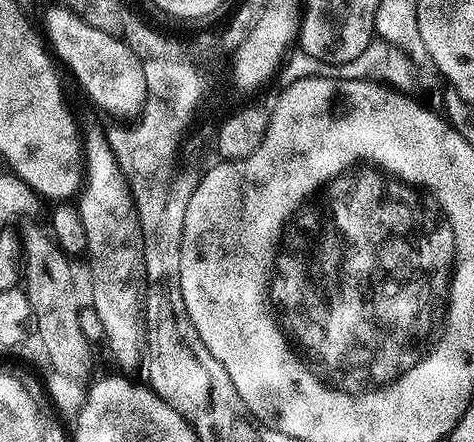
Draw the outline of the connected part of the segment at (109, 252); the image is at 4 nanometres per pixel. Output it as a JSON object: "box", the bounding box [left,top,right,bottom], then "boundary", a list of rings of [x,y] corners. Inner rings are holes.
{"box":[78,128,146,373],"boundary":[[[87,128],[84,140],[84,163],[86,182],[83,184],[78,210],[82,217],[82,225],[86,229],[86,260],[92,270],[92,299],[90,305],[98,313],[98,321],[102,321],[104,339],[116,358],[121,372],[132,373],[136,366],[141,366],[146,355],[146,324],[144,322],[144,289],[146,269],[144,268],[144,238],[140,222],[136,216],[136,206],[132,200],[132,190],[128,187],[128,176],[122,173],[118,161],[108,144],[105,128]]]}

